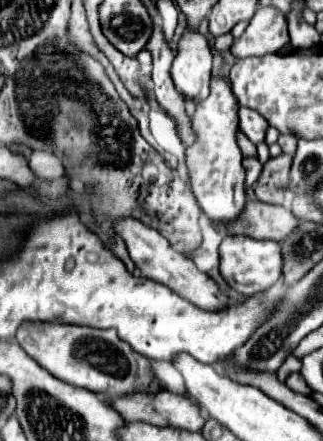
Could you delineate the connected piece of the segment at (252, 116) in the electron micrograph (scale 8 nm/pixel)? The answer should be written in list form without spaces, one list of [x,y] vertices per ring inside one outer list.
[[[240,107],[240,109],[238,109],[238,117],[240,117],[240,129],[242,129],[242,133],[244,133],[252,143],[264,141],[268,123],[266,123],[266,119],[264,119],[258,111],[254,111],[254,109],[250,109],[250,107]]]

